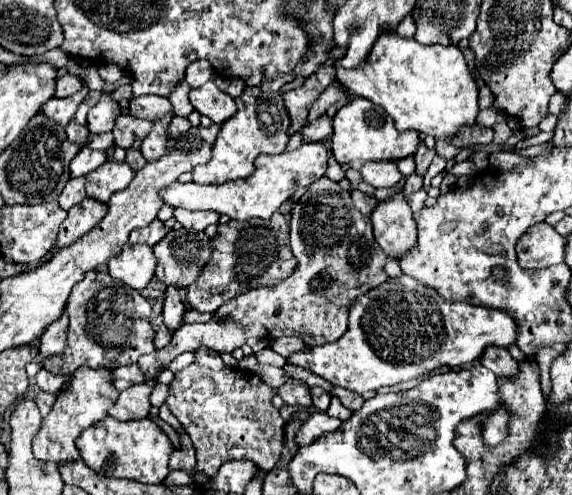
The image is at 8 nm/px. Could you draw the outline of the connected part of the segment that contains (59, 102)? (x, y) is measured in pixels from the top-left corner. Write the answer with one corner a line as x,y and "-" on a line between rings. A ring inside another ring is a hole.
83,86
83,90
67,96
67,98
51,98
51,100
47,100
47,104
41,108
41,112
43,112
45,116
51,116
53,120
57,120
59,124
63,124
63,128
65,128
65,126
69,124
69,120
73,118
77,106
79,106
79,104
83,102
83,98
87,96
87,92
89,92
89,88

